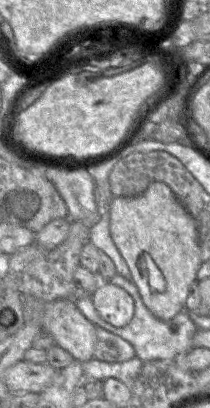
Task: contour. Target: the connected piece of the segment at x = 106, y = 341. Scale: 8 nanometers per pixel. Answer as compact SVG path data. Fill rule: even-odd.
M101 327L95 328L94 358L117 363L128 361L135 356L135 350L128 341Z

